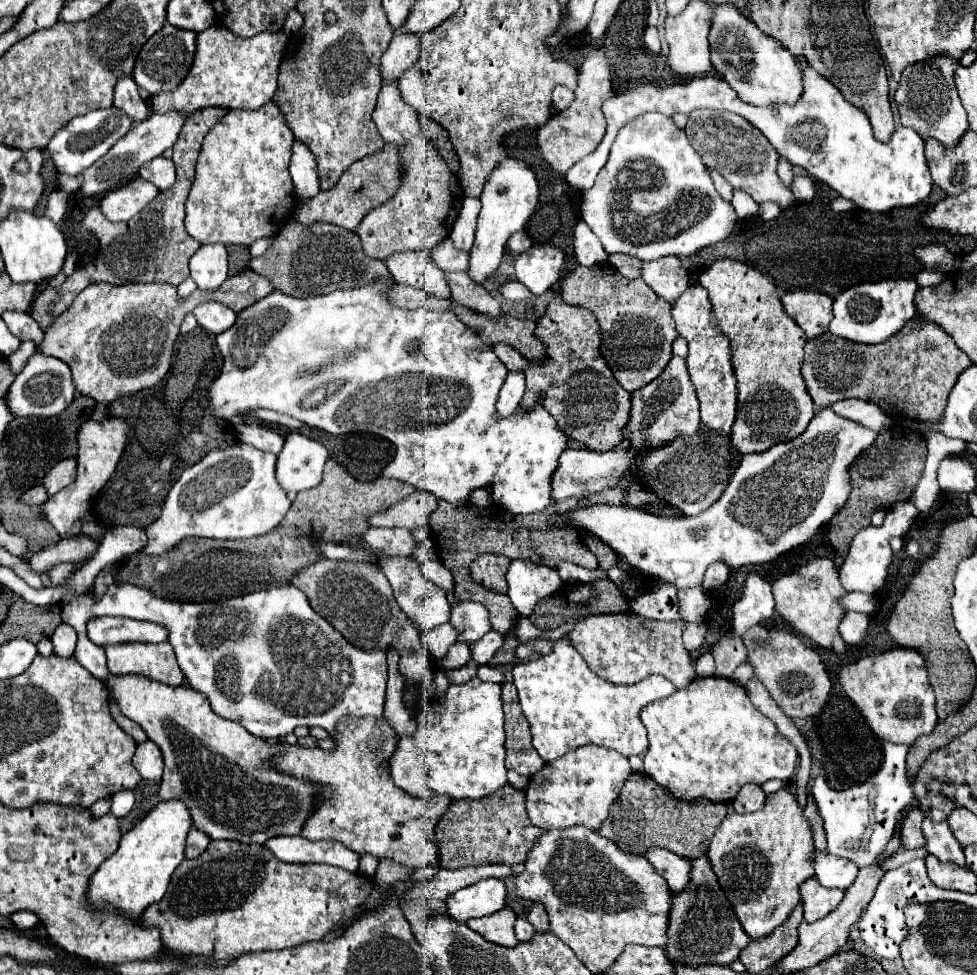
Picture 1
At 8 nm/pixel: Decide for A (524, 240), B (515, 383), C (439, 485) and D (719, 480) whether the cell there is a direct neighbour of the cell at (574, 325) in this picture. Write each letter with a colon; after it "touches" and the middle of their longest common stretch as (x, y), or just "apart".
A: apart
B: touches (524, 382)
C: touches (550, 413)
D: touches (604, 450)

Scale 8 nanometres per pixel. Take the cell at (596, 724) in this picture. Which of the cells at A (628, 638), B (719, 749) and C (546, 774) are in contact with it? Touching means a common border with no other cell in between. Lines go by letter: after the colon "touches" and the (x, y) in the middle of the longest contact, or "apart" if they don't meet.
A: touches (608, 680)
B: touches (643, 723)
C: touches (588, 744)

